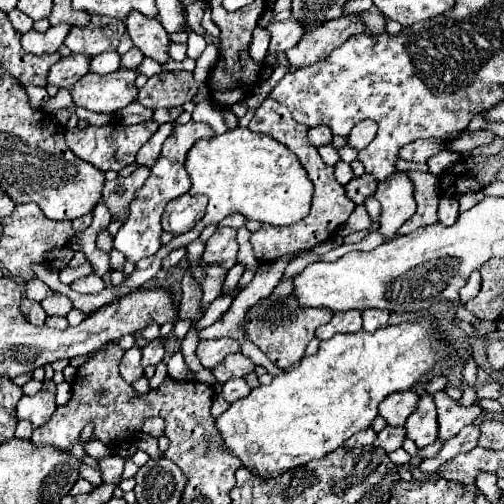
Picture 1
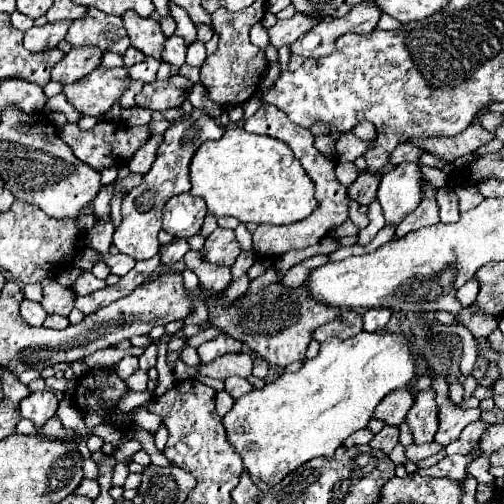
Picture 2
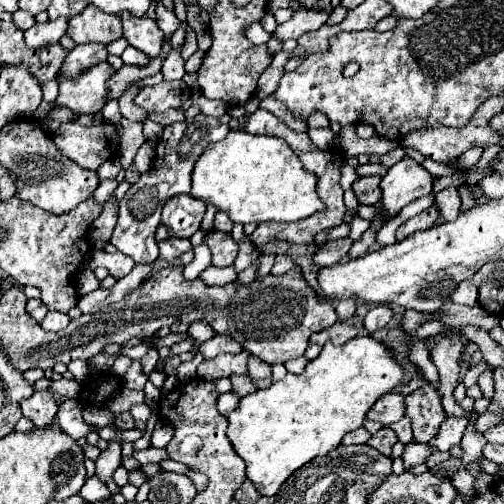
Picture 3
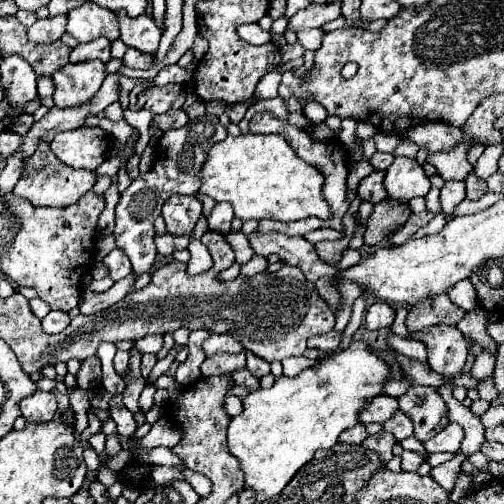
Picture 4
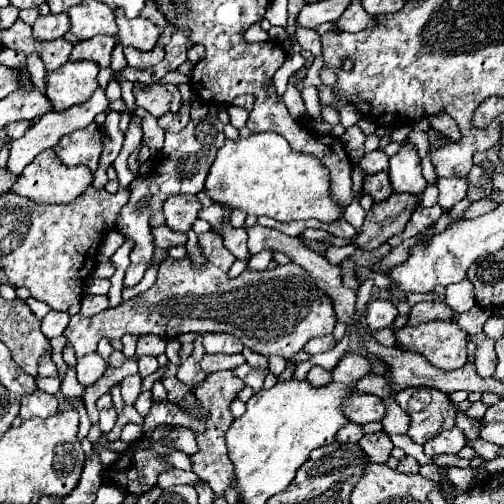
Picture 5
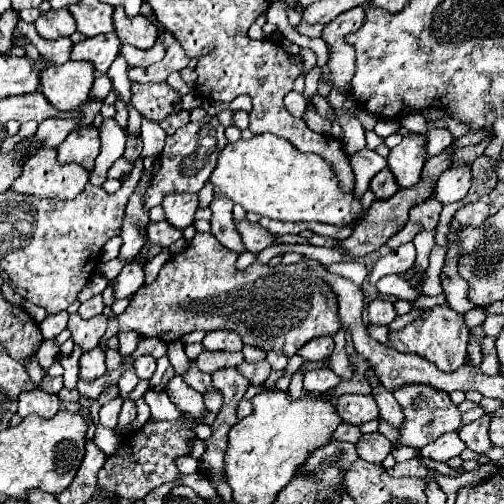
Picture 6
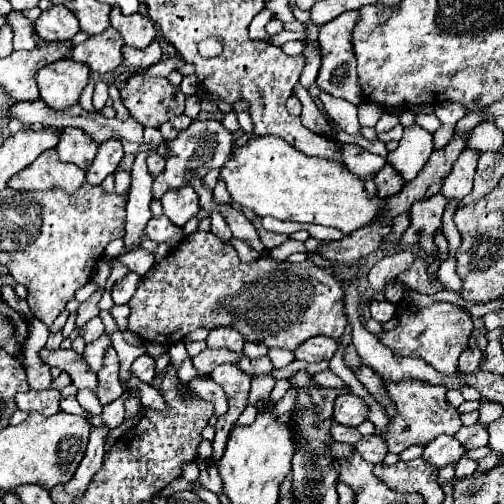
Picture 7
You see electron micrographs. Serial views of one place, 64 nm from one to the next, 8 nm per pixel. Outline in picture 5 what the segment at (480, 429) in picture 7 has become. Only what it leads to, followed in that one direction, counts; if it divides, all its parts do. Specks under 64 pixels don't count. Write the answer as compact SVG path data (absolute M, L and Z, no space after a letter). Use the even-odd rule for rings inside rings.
M476 438L476 440L470 440L468 442L474 450L476 450L476 454L478 456L482 456L484 460L492 460L492 458L496 458L496 454L498 454L498 450L500 450L500 446L496 446L496 444L492 444L492 442L486 442L484 438Z

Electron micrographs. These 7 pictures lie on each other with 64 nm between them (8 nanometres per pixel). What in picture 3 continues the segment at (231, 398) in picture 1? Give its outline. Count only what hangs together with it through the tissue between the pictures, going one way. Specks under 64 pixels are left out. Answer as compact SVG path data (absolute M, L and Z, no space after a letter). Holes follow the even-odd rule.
M236 374L236 376L230 376L230 380L232 380L232 386L234 386L234 392L236 392L240 398L258 390L256 384L250 380L250 376L238 376L238 374Z

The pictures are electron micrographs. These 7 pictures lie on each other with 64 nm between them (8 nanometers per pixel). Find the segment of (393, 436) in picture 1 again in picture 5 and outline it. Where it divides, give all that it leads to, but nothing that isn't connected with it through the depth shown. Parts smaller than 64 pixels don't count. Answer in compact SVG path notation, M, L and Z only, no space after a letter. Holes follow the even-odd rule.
M384 430L374 434L364 434L358 446L364 450L370 462L380 462L380 464L384 464L390 458L390 452L394 448L394 444L390 442L390 436Z

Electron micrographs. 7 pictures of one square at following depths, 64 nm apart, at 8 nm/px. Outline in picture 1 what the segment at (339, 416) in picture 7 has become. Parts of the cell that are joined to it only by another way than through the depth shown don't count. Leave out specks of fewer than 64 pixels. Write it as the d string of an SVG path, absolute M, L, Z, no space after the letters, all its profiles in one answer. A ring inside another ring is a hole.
M404 390L396 392L392 396L386 396L380 402L378 414L390 424L390 426L404 426L406 418L414 412L420 396L414 390Z

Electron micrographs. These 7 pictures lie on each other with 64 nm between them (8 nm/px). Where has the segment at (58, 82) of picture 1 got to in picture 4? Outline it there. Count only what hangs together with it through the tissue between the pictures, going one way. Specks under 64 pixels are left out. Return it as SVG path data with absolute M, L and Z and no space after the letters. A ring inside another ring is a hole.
M98 38L86 44L78 44L72 52L70 52L70 62L84 62L84 60L102 60L104 64L110 62L110 46L112 42L108 42L108 38Z

